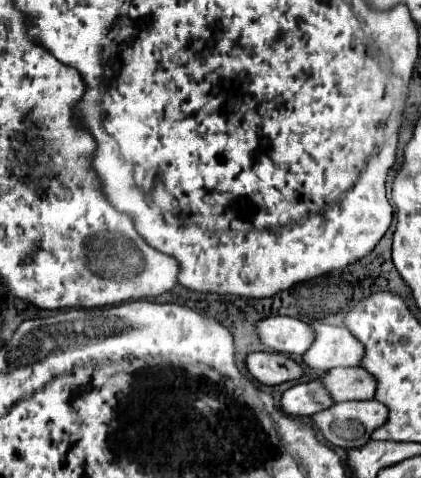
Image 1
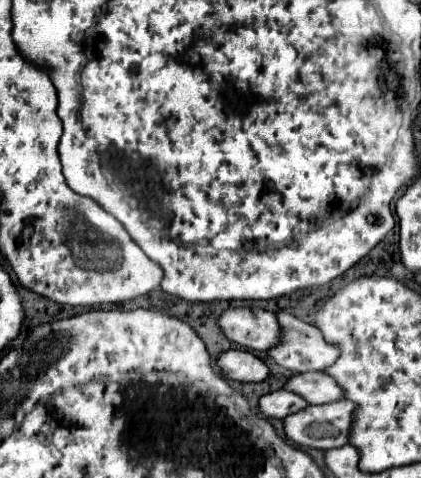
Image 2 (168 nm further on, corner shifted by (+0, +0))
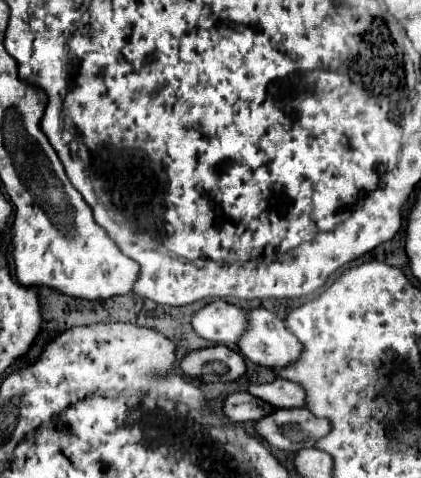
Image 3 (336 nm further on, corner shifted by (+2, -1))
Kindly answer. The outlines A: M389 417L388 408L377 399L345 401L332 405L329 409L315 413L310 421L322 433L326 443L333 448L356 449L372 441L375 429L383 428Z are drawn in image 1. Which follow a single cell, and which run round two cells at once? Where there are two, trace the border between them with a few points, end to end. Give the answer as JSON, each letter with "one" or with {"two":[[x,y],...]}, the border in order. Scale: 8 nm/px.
{"A":"one"}

